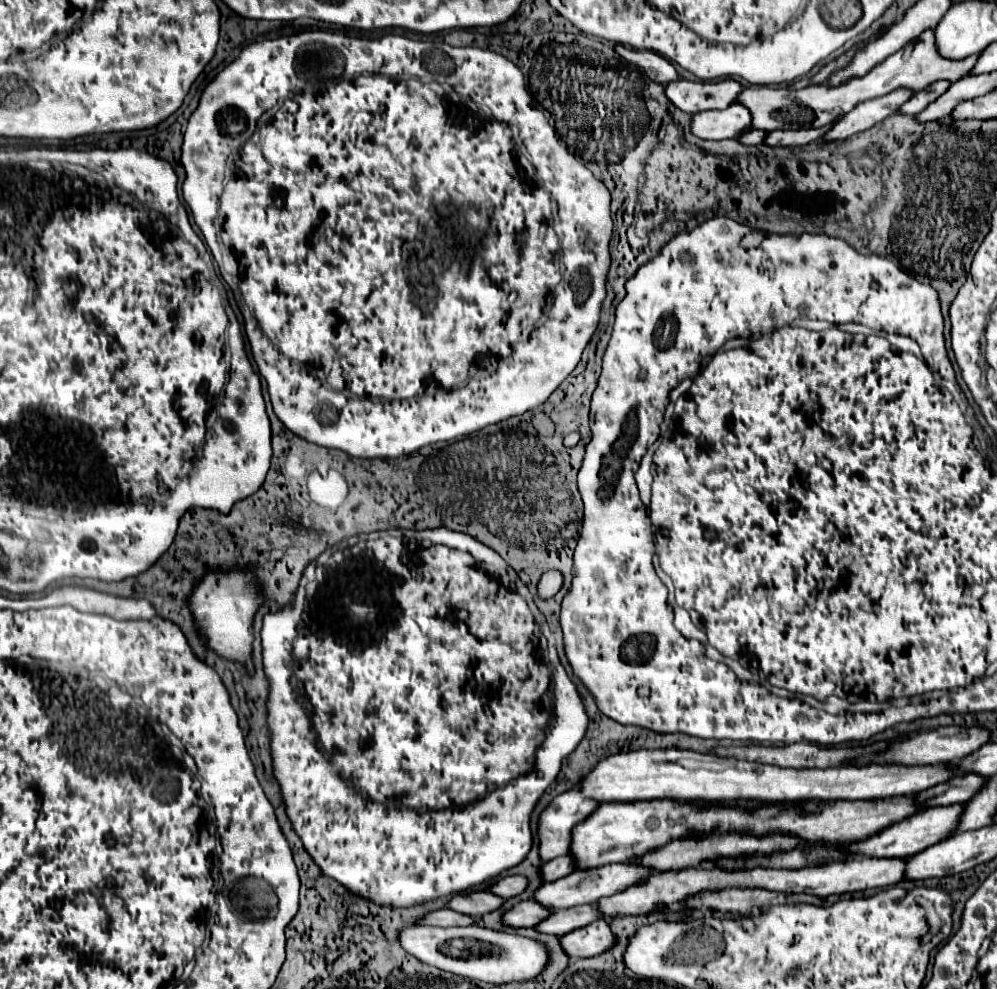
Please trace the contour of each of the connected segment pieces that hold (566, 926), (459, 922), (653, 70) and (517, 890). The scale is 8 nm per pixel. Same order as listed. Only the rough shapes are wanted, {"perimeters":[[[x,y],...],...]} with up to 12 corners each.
{"perimeters":[[[591,904],[551,912],[535,930],[563,936],[601,920]],[[435,910],[419,918],[417,926],[469,926],[471,916]],[[615,46],[653,82],[677,80],[675,66],[649,50]],[[505,876],[487,890],[501,898],[517,896],[525,890],[523,876]]]}

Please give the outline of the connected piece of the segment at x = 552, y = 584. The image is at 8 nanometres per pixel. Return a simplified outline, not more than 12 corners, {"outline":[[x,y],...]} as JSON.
{"outline":[[557,570],[545,572],[537,584],[539,598],[557,594],[563,576]]}

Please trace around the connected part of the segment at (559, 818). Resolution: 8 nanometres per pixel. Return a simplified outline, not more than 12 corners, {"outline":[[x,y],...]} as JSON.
{"outline":[[577,788],[539,814],[539,858],[565,856],[571,830],[599,802]]}

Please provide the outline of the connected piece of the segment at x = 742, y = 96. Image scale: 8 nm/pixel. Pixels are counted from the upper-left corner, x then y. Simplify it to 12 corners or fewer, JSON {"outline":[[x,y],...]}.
{"outline":[[925,30],[865,78],[749,86],[751,128],[823,128],[897,88],[957,82],[979,56],[947,60]]}

